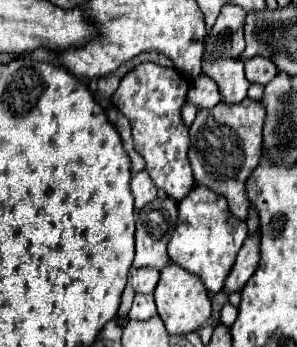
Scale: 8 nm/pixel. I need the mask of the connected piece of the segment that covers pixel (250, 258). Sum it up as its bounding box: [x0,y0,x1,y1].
[222,236,260,292]

